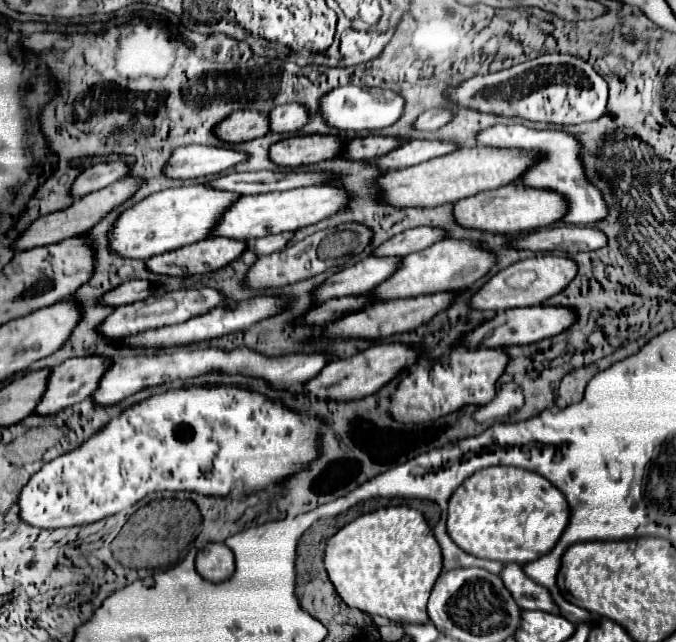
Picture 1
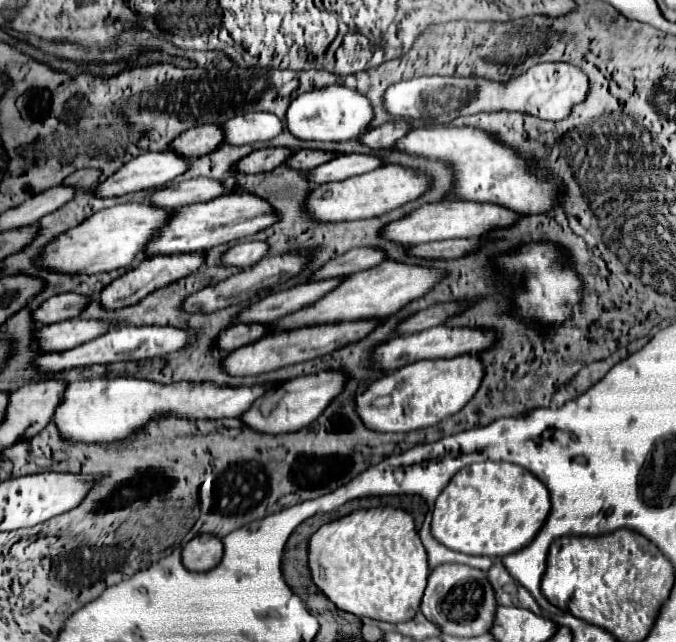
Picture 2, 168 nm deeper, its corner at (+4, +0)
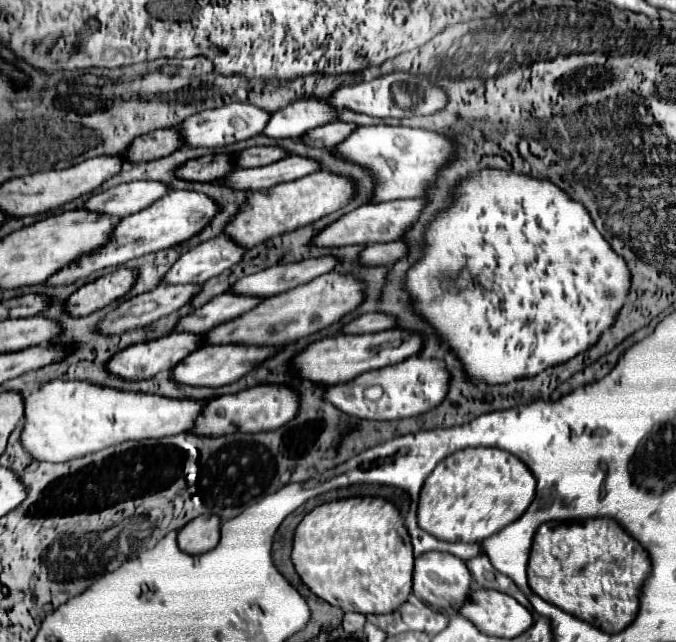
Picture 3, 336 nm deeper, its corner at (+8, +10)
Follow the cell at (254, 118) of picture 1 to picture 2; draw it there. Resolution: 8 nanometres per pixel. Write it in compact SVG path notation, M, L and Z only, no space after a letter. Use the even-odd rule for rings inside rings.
M203 124L177 136L171 142L171 150L181 158L193 160L213 152L219 144L221 144L221 130L217 130L217 124Z

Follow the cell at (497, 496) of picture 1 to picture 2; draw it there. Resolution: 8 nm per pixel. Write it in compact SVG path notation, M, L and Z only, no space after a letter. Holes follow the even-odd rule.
M479 462L461 468L439 494L431 534L443 546L475 556L499 556L525 548L545 524L551 502L545 484L509 462Z

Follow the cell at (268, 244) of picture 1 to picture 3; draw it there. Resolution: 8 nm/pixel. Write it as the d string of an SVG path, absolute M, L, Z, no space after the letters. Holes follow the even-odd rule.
M217 236L185 252L167 272L167 284L201 284L243 260L247 248L241 248L227 236Z

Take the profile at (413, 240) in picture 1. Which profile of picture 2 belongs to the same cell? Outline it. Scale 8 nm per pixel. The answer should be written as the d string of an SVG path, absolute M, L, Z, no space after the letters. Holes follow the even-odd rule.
M353 248L345 252L343 256L337 256L329 260L325 266L315 270L311 274L311 282L327 280L327 278L343 278L347 274L355 274L367 268L377 266L381 260L385 260L385 254L375 248Z

